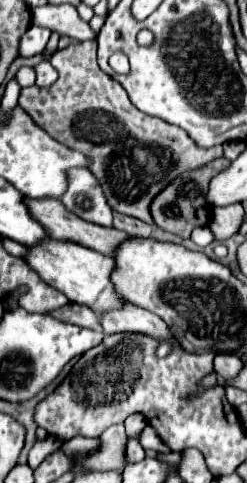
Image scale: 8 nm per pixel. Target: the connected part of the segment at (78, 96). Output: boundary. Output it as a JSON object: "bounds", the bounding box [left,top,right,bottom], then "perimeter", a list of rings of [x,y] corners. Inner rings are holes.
{"bounds":[18,39,222,223],"perimeter":[[[96,39],[68,45],[66,49],[60,49],[54,55],[58,55],[58,73],[60,73],[58,81],[50,87],[36,87],[36,85],[24,87],[20,91],[18,105],[52,139],[86,155],[86,159],[90,161],[90,171],[98,177],[98,181],[104,189],[104,195],[108,199],[108,205],[114,211],[136,217],[136,219],[146,221],[146,223],[152,223],[152,217],[148,213],[148,205],[152,203],[152,197],[156,197],[156,193],[160,193],[160,189],[164,189],[164,185],[168,185],[168,181],[176,179],[182,171],[196,169],[196,167],[222,155],[222,145],[214,145],[210,149],[200,149],[196,143],[192,143],[192,139],[184,133],[184,129],[174,127],[158,117],[146,115],[140,109],[136,109],[130,103],[124,87],[118,81],[110,79],[98,67],[98,63],[96,63]]]}

